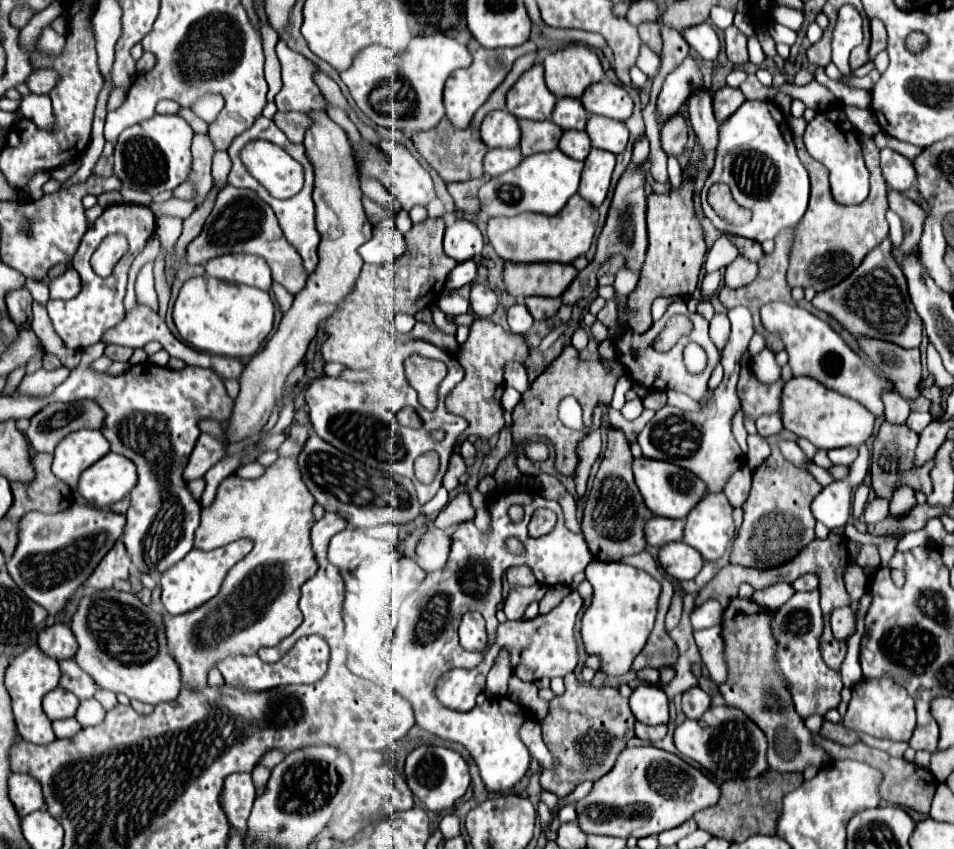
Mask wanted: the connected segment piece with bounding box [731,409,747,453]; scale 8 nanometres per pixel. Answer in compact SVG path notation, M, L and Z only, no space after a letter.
M741 409L733 415L731 427L733 427L733 435L735 435L737 443L741 445L743 453L745 453L745 451L747 451L747 431L745 431L745 425L743 425L743 411L741 411Z

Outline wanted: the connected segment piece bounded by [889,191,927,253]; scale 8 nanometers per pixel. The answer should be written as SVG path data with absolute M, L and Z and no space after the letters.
M889 191L889 207L901 217L903 221L903 243L899 247L901 253L907 253L917 247L923 231L923 221L927 213L911 199L903 197L899 191Z

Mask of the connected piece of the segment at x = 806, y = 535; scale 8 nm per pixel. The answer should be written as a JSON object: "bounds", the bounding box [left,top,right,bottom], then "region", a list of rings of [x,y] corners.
{"bounds":[731,429,821,567],"region":[[[783,429],[775,437],[767,437],[771,455],[753,471],[753,487],[747,503],[743,505],[743,525],[731,547],[731,563],[745,567],[777,567],[793,559],[805,545],[815,539],[815,517],[811,515],[811,501],[821,491],[821,485],[807,471],[783,457],[779,441],[797,441],[797,437]]]}

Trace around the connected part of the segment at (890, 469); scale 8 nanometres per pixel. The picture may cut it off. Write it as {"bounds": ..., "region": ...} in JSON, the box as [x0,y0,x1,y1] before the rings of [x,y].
{"bounds":[871,421,933,499],"region":[[[883,421],[875,441],[873,441],[873,457],[871,457],[871,479],[873,479],[873,489],[879,497],[887,497],[891,499],[893,489],[899,485],[909,485],[913,489],[921,489],[925,495],[929,495],[933,491],[931,487],[931,479],[929,479],[929,471],[933,469],[933,463],[927,463],[919,469],[913,467],[913,459],[915,459],[915,447],[917,447],[917,433],[911,431],[905,423],[901,425],[893,425]]]}

